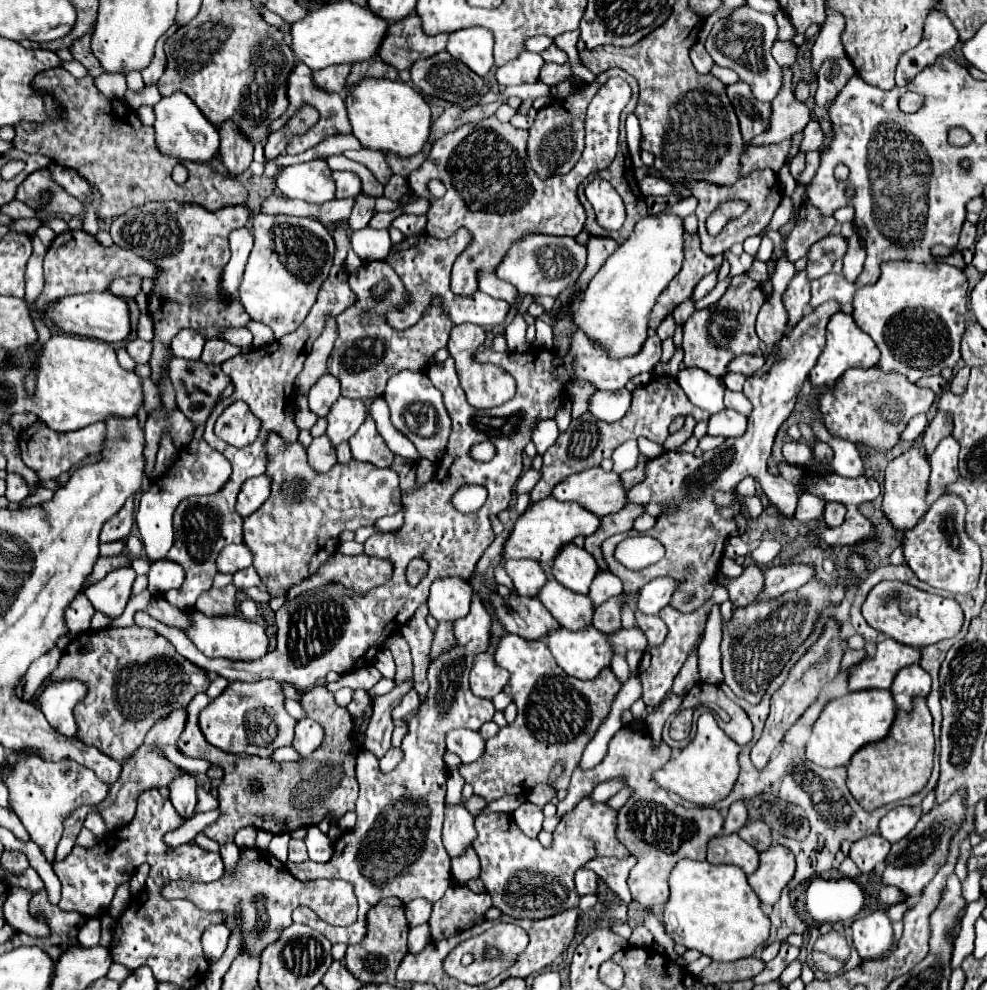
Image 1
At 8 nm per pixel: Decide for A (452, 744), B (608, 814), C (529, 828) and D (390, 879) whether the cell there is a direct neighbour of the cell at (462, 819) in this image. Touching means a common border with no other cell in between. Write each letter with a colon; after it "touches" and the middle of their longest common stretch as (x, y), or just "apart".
A: apart
B: touches (475, 831)
C: apart
D: touches (441, 833)

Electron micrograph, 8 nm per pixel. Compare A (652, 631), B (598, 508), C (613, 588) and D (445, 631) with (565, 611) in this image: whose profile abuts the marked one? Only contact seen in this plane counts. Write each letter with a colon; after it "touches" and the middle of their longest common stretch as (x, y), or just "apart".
A: apart
B: apart
C: touches (591, 600)
D: apart

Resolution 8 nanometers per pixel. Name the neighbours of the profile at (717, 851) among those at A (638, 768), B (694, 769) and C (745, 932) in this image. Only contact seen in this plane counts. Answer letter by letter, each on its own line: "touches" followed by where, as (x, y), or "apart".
A: touches (708, 843)
B: apart
C: touches (728, 863)

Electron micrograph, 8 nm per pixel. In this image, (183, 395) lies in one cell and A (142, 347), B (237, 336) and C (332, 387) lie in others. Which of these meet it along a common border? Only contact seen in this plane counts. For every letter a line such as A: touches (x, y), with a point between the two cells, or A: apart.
A: apart
B: apart
C: apart

